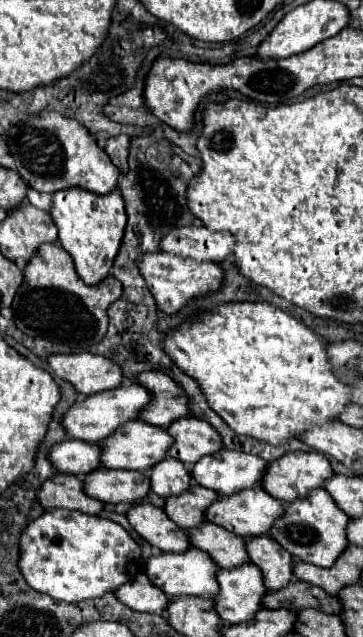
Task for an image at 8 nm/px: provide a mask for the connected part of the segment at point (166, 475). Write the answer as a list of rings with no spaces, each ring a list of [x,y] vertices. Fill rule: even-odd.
[[[165,457],[161,465],[155,465],[149,471],[149,477],[153,481],[153,491],[159,497],[175,497],[191,489],[193,477],[191,471],[177,459]]]

